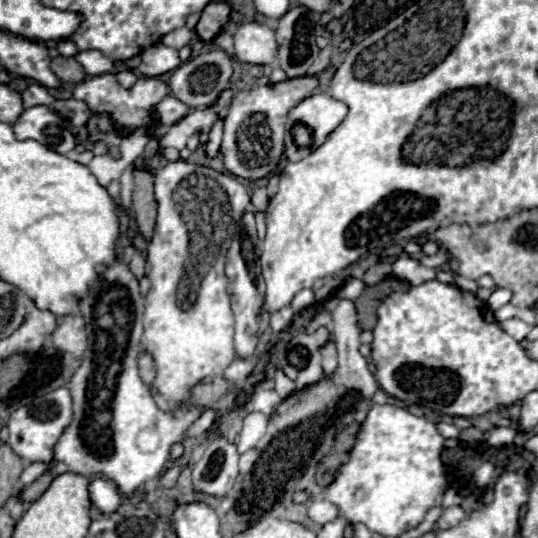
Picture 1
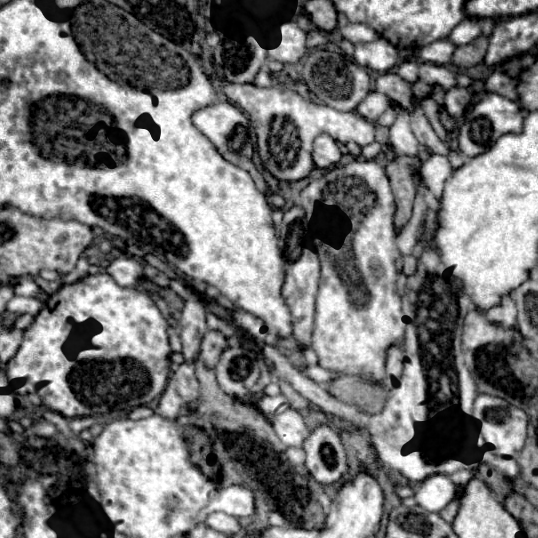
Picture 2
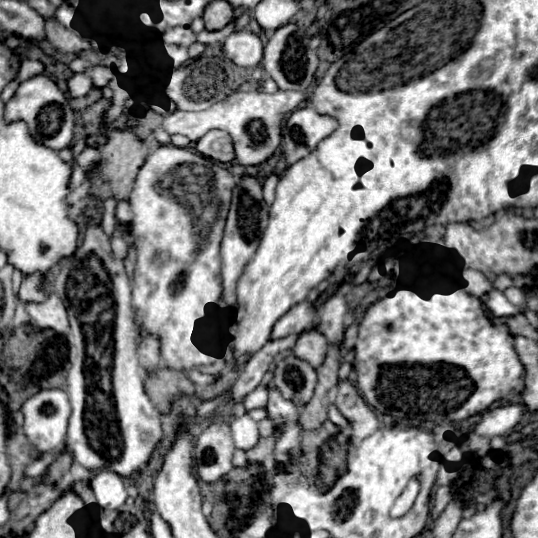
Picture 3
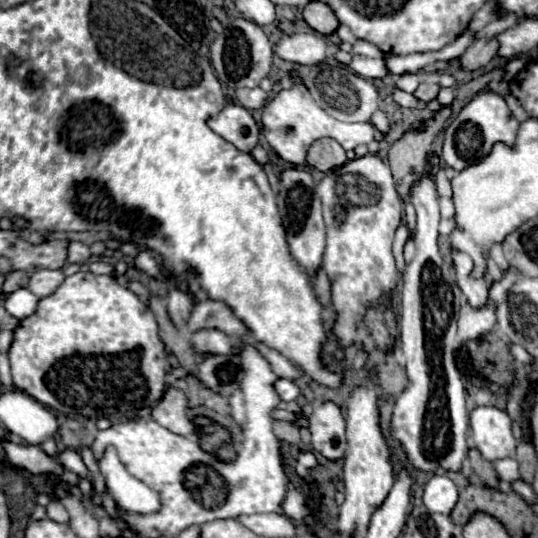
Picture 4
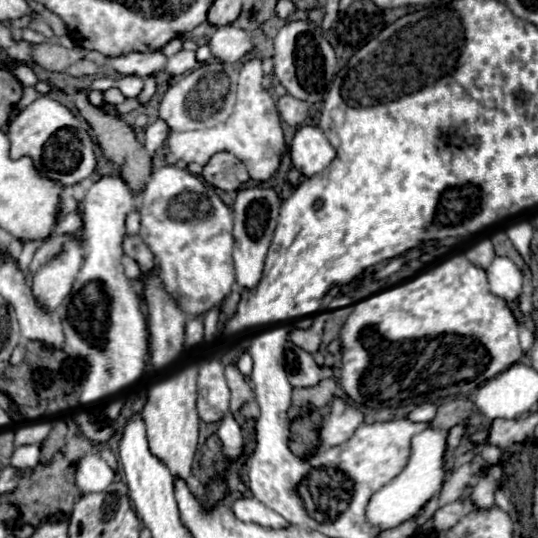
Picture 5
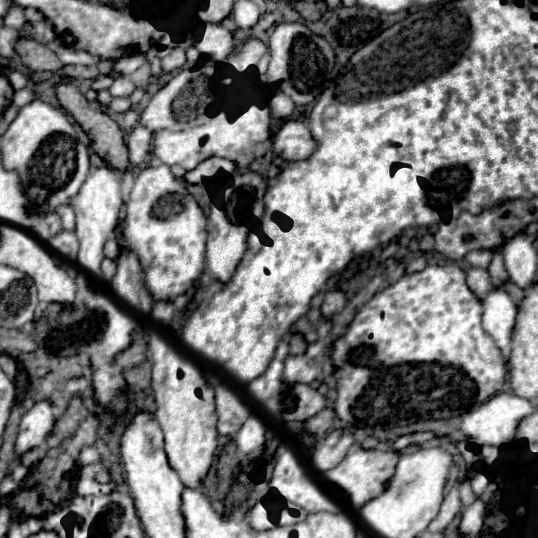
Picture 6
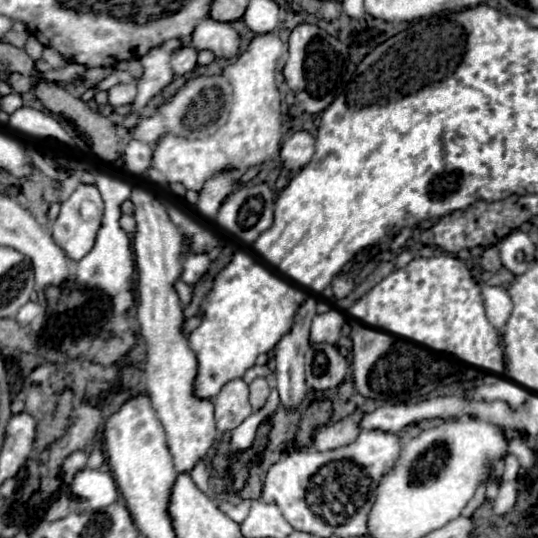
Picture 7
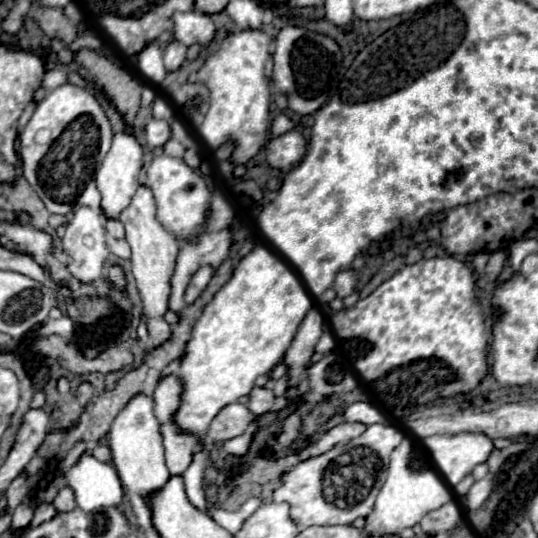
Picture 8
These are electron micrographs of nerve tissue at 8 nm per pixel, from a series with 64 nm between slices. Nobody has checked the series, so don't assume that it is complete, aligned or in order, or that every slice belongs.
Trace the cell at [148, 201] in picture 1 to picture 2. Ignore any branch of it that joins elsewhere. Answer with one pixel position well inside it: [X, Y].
[401, 172]

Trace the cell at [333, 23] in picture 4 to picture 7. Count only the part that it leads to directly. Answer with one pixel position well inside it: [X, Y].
[229, 7]

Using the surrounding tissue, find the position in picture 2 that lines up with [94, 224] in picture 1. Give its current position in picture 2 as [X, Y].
[447, 227]

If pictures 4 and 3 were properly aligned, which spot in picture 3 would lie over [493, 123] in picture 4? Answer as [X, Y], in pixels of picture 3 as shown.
[28, 106]

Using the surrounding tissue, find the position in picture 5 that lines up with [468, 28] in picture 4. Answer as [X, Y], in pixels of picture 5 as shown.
[69, 33]

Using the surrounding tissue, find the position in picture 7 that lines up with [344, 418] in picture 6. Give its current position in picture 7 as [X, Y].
[365, 386]

